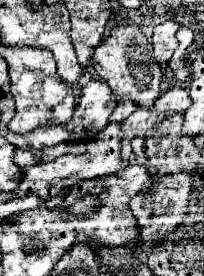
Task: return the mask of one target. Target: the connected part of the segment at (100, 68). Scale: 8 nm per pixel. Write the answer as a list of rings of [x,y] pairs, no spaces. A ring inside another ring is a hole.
[[[113,25],[109,37],[95,49],[93,67],[97,75],[107,81],[115,99],[131,99],[141,109],[153,109],[157,97],[161,95],[163,71],[155,63],[153,47],[147,37],[137,29],[137,25]]]

